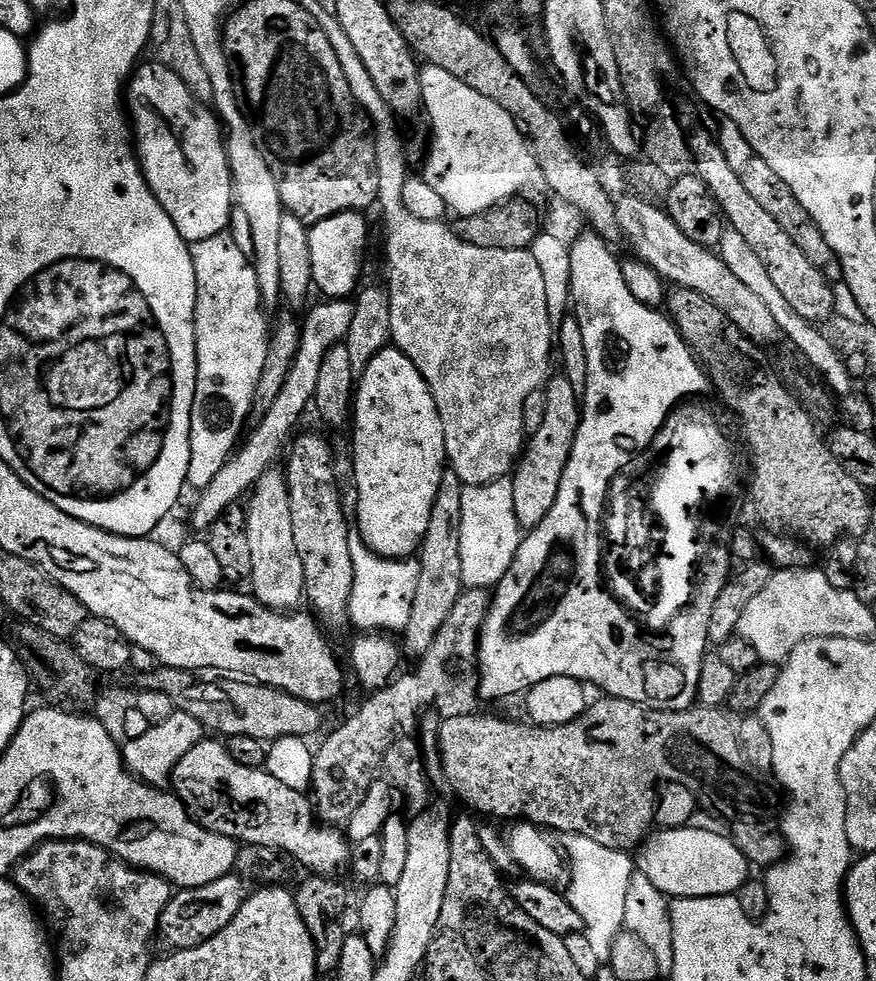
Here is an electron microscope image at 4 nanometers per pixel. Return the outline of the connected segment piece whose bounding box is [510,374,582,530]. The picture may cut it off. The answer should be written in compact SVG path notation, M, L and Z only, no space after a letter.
M553 375L546 385L546 418L540 429L531 433L510 476L514 490L514 514L524 530L538 527L542 518L550 514L550 506L554 506L554 498L558 498L558 488L562 486L562 476L566 474L566 466L570 462L570 454L574 450L574 440L580 425L581 393L569 382L567 376L556 375Z

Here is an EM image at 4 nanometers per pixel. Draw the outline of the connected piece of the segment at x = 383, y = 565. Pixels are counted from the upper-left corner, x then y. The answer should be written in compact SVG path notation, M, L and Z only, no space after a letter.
M367 544L355 545L356 581L350 598L348 611L351 623L364 628L367 633L383 630L388 634L403 633L406 622L410 622L410 606L414 606L414 594L418 590L420 565L415 559L387 560L377 556Z

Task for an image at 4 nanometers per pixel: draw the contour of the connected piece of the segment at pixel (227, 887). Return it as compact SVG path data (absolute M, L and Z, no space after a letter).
M236 874L218 878L201 888L185 888L177 891L160 919L159 939L161 941L164 939L168 950L198 946L202 942L214 938L222 930L226 930L226 926L230 926L230 922L234 922L238 910L242 910L249 895L249 885Z

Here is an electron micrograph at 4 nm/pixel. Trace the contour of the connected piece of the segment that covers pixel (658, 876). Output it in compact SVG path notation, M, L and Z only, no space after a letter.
M696 827L653 831L639 845L634 856L635 867L669 898L733 895L750 879L748 860L727 835L719 836L708 828Z

